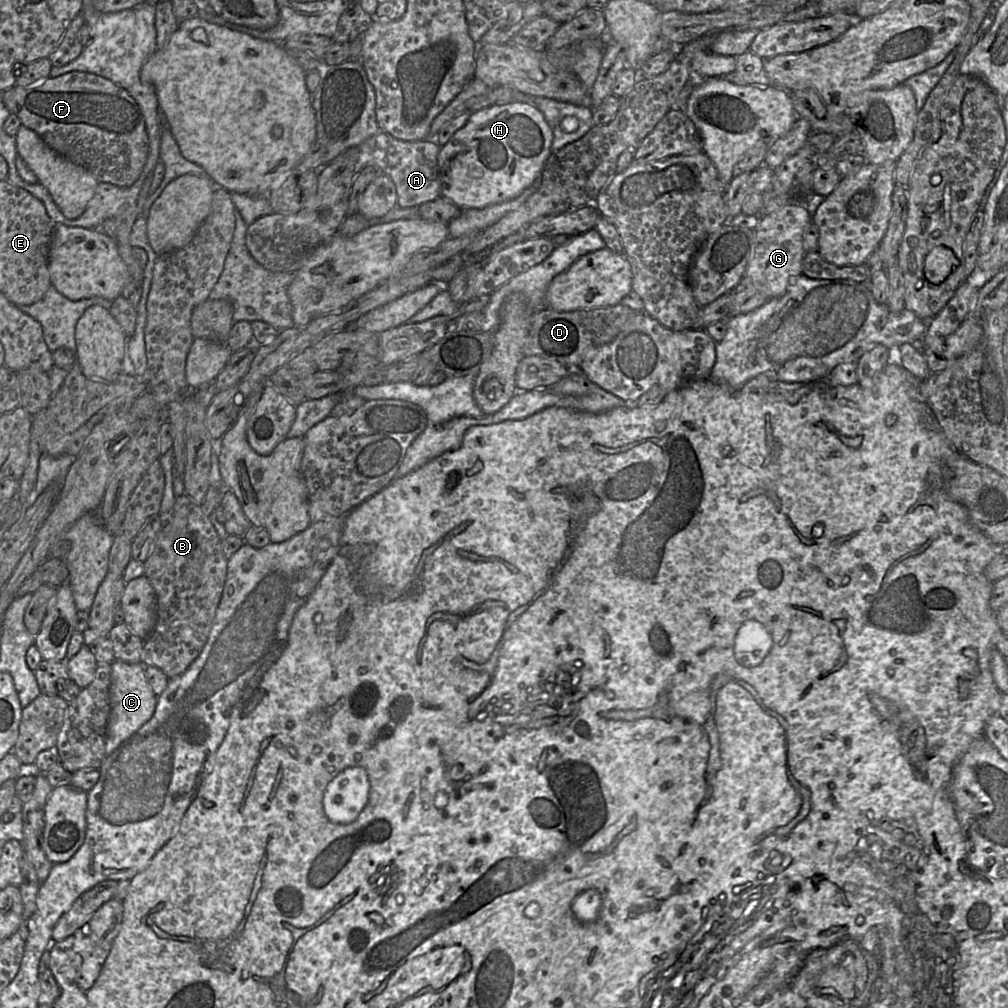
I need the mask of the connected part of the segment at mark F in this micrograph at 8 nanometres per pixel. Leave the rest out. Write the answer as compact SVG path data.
M71 71L29 87L14 85L2 92L1 97L10 112L19 117L22 126L38 134L58 154L87 169L98 182L129 187L143 171L149 153L143 113L134 98L111 80L89 72Z

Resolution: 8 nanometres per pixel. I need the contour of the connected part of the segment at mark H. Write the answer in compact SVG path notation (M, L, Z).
M527 102L494 104L476 111L438 153L440 197L461 209L510 201L540 178L552 154L552 141L553 131L544 115Z

